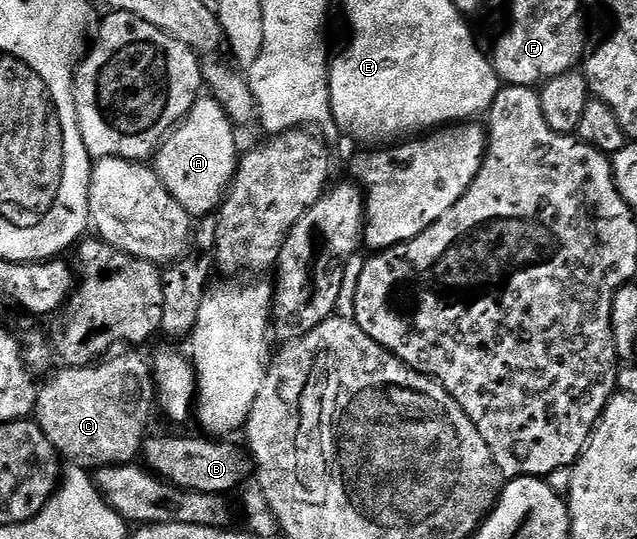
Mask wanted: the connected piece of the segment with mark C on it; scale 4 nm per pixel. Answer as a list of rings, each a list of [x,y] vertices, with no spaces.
[[[138,352],[118,353],[97,364],[62,368],[59,374],[51,373],[51,378],[38,386],[33,417],[44,436],[48,436],[48,440],[54,445],[54,451],[71,466],[82,466],[86,470],[97,472],[103,466],[133,463],[141,455],[142,443],[148,437],[146,429],[150,426],[150,406],[152,410],[152,403],[156,398],[152,366]]]

